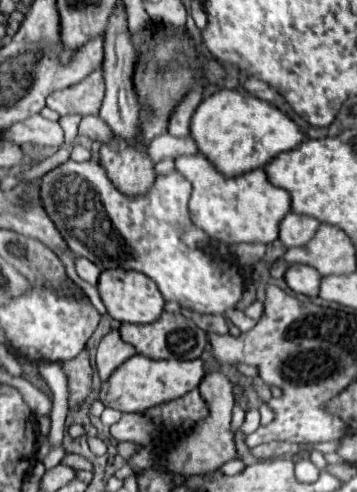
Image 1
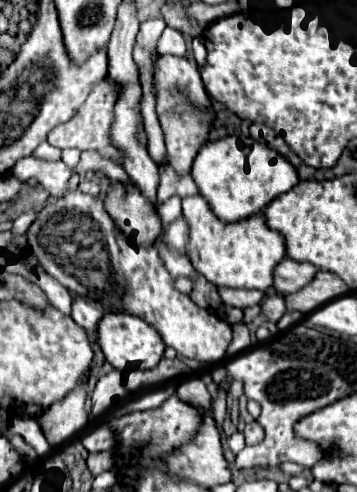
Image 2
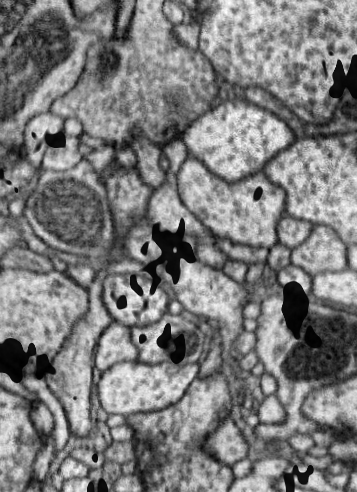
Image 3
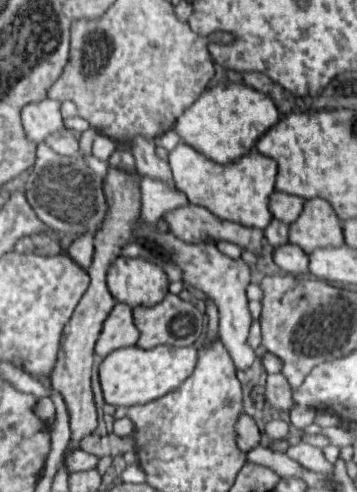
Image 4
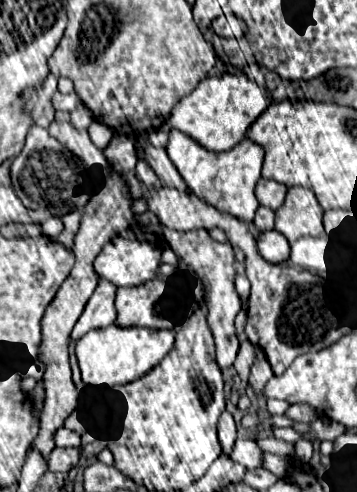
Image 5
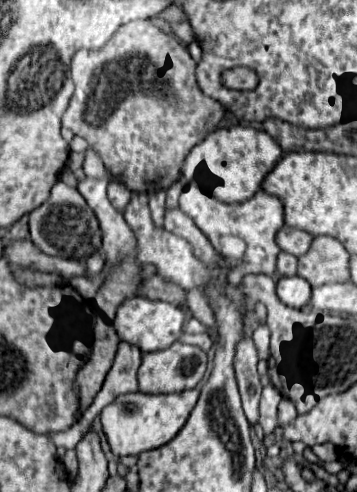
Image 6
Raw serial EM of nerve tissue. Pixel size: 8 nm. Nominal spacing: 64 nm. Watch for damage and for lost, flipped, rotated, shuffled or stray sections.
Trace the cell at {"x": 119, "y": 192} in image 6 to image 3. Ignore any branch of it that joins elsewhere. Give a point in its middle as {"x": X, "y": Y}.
{"x": 104, "y": 157}

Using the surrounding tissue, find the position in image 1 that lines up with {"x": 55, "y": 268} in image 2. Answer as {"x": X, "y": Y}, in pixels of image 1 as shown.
{"x": 61, "y": 230}

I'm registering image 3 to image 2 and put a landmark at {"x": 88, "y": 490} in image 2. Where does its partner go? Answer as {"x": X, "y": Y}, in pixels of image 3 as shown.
{"x": 115, "y": 475}

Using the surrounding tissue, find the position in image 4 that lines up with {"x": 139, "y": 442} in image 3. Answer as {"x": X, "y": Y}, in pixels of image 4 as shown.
{"x": 143, "y": 430}

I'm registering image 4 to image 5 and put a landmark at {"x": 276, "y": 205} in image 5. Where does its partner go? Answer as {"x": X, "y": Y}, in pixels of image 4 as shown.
{"x": 290, "y": 216}

